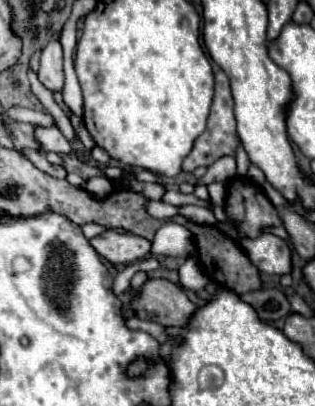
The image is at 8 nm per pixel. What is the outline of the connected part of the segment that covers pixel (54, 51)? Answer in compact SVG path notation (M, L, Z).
M49 42L41 52L39 80L51 92L63 92L65 76L63 76L63 52L59 42Z

